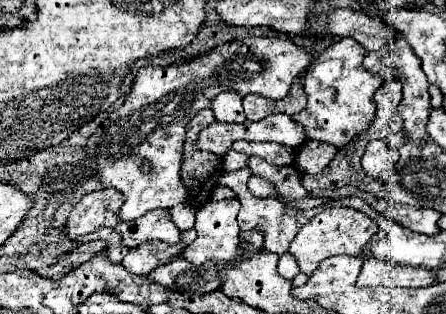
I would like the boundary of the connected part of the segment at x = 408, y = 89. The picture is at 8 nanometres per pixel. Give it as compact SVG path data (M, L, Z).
M400 35L390 47L386 47L386 51L372 51L364 57L364 69L380 75L380 79L400 79L404 83L404 99L400 103L400 115L404 119L406 125L406 135L418 143L428 141L428 133L426 133L426 123L428 123L428 115L430 115L430 95L428 95L428 79L422 71L422 61L420 57L416 57L416 53L412 51L412 47L406 43L406 39Z

